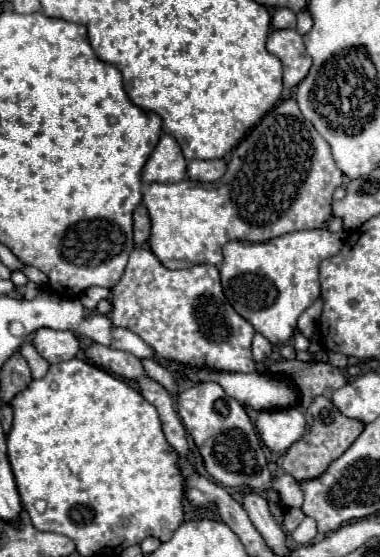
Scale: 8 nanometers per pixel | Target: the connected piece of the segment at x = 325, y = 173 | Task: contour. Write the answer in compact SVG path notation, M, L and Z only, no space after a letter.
M283 100L279 106L267 112L267 120L263 118L231 152L227 172L221 180L203 184L185 178L175 184L147 186L143 194L143 204L147 206L151 218L149 248L157 256L157 260L169 270L187 269L197 264L219 266L223 262L221 246L231 240L267 242L287 232L321 228L323 222L331 218L331 196L341 184L343 172L333 160L329 144L301 114L295 100Z

